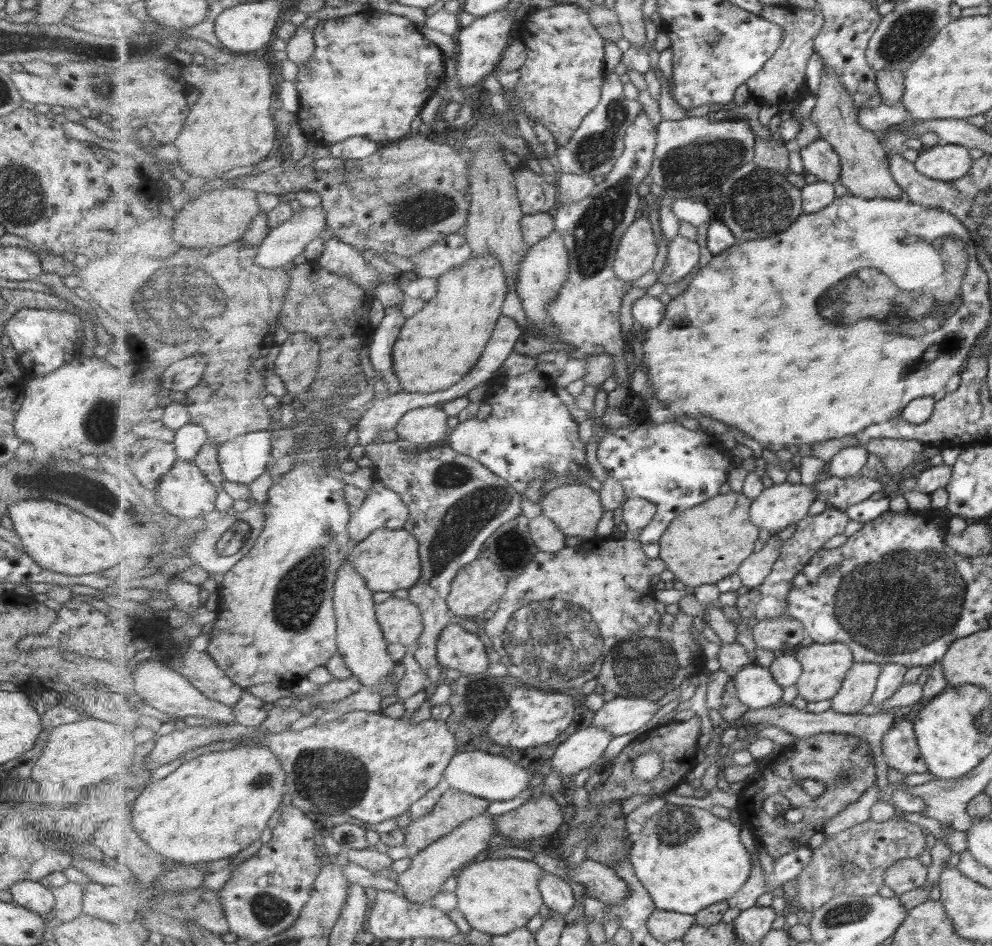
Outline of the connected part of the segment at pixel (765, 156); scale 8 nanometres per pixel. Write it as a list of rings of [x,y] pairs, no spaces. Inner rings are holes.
[[[756,137],[754,162],[757,169],[779,172],[786,176],[787,180],[797,188],[802,189],[806,185],[804,173],[796,174],[789,168],[789,150],[775,140],[766,141]]]

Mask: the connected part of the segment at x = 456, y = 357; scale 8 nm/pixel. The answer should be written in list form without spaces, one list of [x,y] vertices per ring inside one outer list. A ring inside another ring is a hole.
[[[493,253],[482,257],[472,254],[464,265],[449,269],[443,274],[438,284],[439,292],[435,299],[426,302],[425,308],[419,314],[405,322],[401,336],[395,344],[395,374],[399,374],[399,380],[403,382],[403,388],[407,386],[408,393],[431,394],[446,391],[449,386],[463,380],[469,370],[481,360],[481,354],[493,338],[499,318],[503,316],[501,306],[508,292],[507,278],[502,262]]]

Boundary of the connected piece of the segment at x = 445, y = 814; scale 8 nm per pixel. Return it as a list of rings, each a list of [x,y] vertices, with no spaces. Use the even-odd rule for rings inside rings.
[[[449,786],[431,813],[421,816],[407,826],[404,847],[409,850],[412,856],[416,855],[420,850],[428,848],[442,837],[447,837],[447,834],[453,832],[469,819],[485,814],[491,803],[485,798],[475,797]]]

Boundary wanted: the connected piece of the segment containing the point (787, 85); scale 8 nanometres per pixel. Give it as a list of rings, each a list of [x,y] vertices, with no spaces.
[[[787,4],[785,6],[764,5],[764,12],[761,16],[783,27],[784,43],[758,74],[746,83],[749,94],[760,105],[779,106],[787,102],[799,102],[808,94],[805,89],[807,88],[805,72],[807,72],[807,64],[811,56],[816,54],[815,38],[818,37],[825,24],[824,14],[818,8],[803,9]]]

